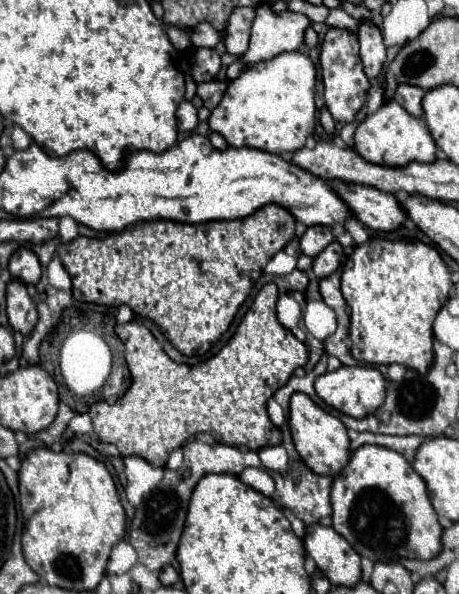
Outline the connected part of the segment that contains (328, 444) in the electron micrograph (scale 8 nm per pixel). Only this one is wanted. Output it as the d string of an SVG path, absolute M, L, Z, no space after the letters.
M294 393L292 395L290 419L288 421L290 421L290 431L292 431L296 451L300 453L304 463L318 475L336 477L344 469L346 461L350 459L350 439L348 439L348 431L346 431L344 423L338 417L320 409L304 393Z

